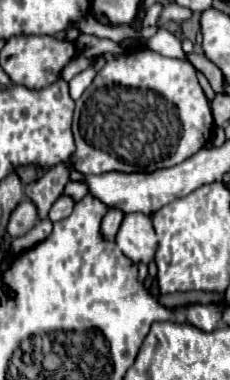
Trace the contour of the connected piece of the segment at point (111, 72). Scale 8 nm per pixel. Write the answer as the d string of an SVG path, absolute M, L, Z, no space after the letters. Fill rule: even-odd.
M152 49L110 57L102 71L96 73L92 85L76 101L72 121L76 151L68 163L58 163L40 179L24 185L24 193L34 201L38 217L46 219L50 205L70 181L72 167L82 175L108 171L150 173L172 167L200 151L210 141L212 129L214 119L206 105L206 95L188 61L170 59Z

